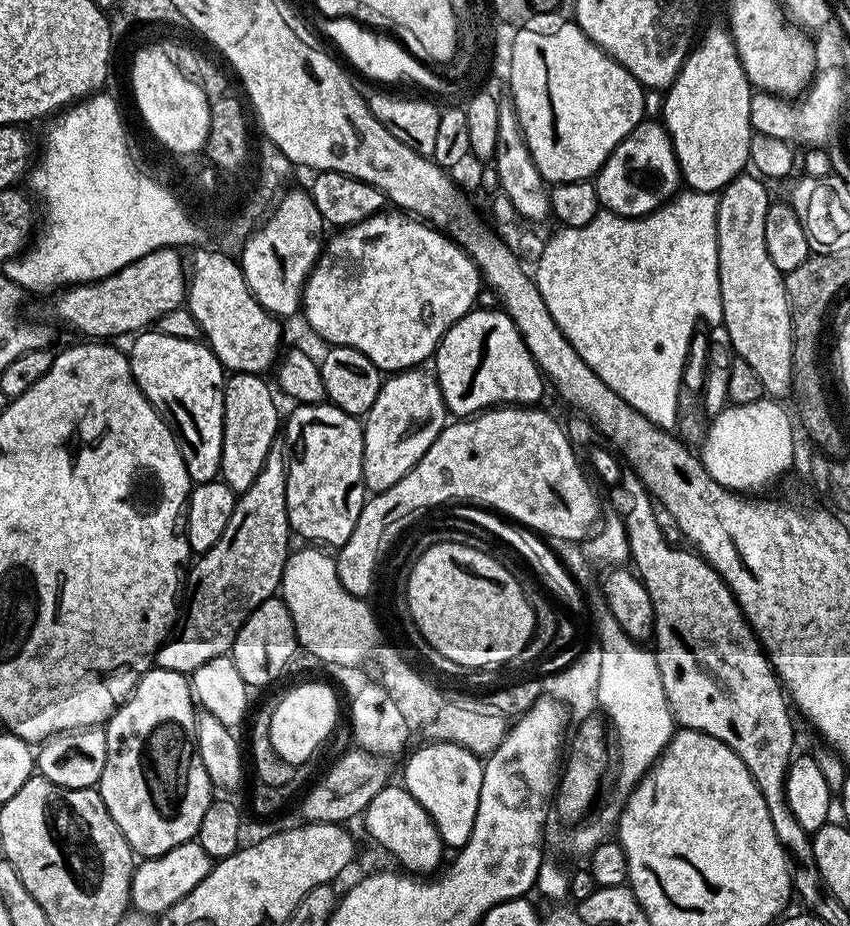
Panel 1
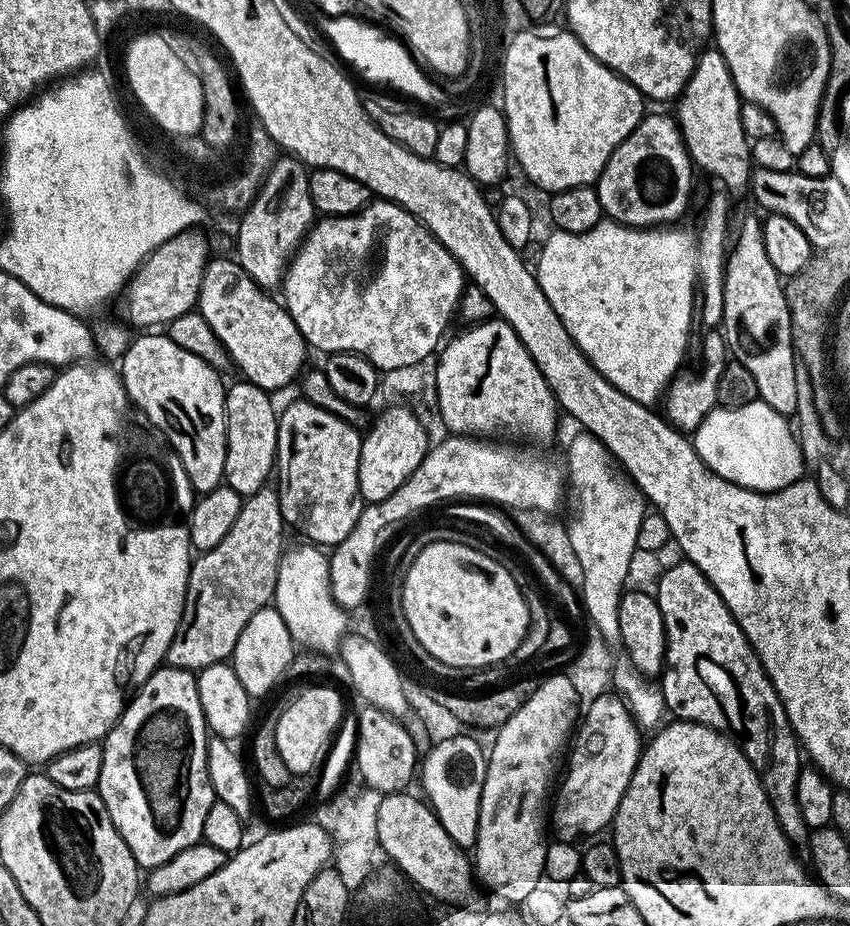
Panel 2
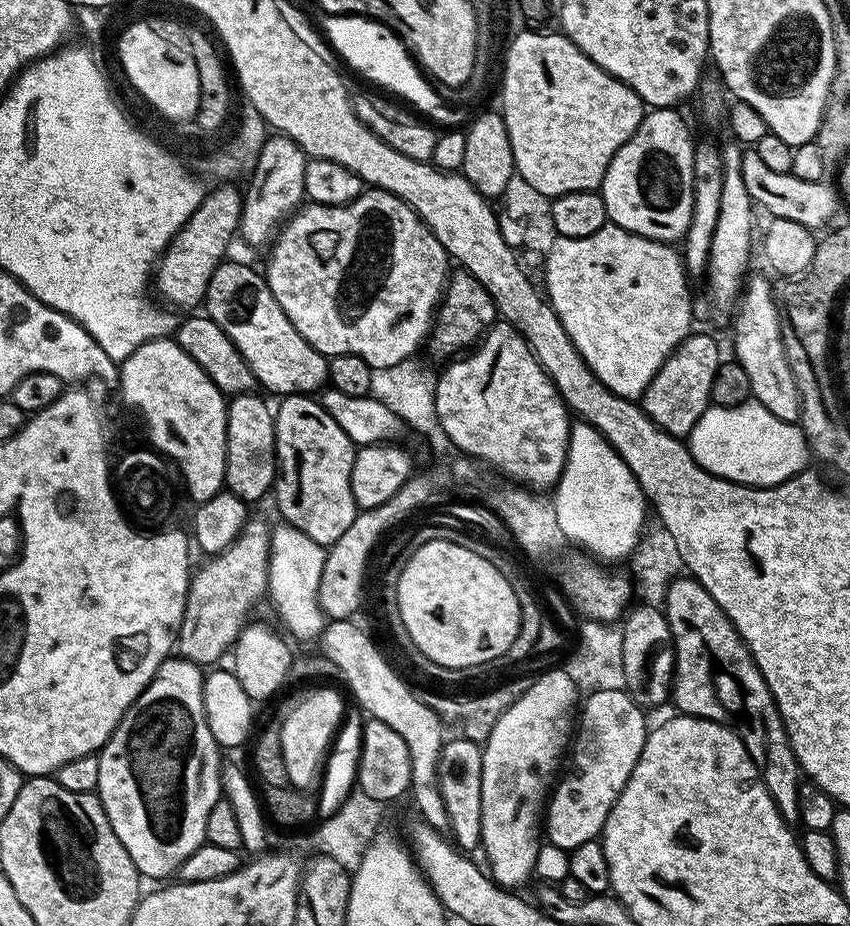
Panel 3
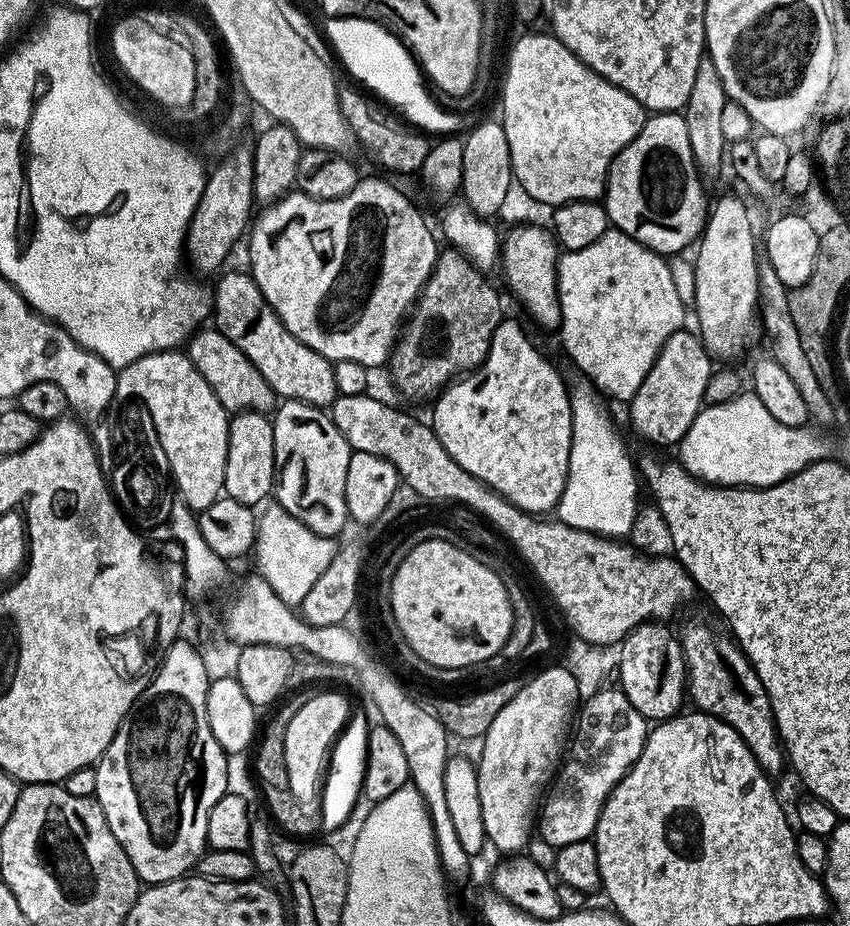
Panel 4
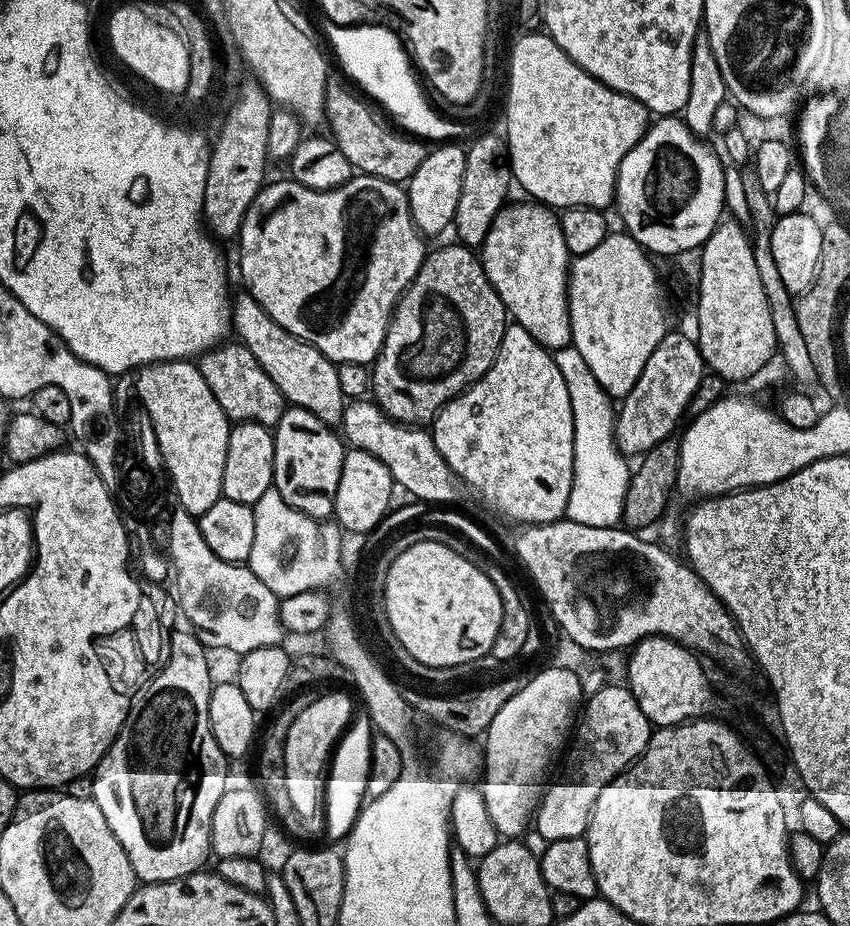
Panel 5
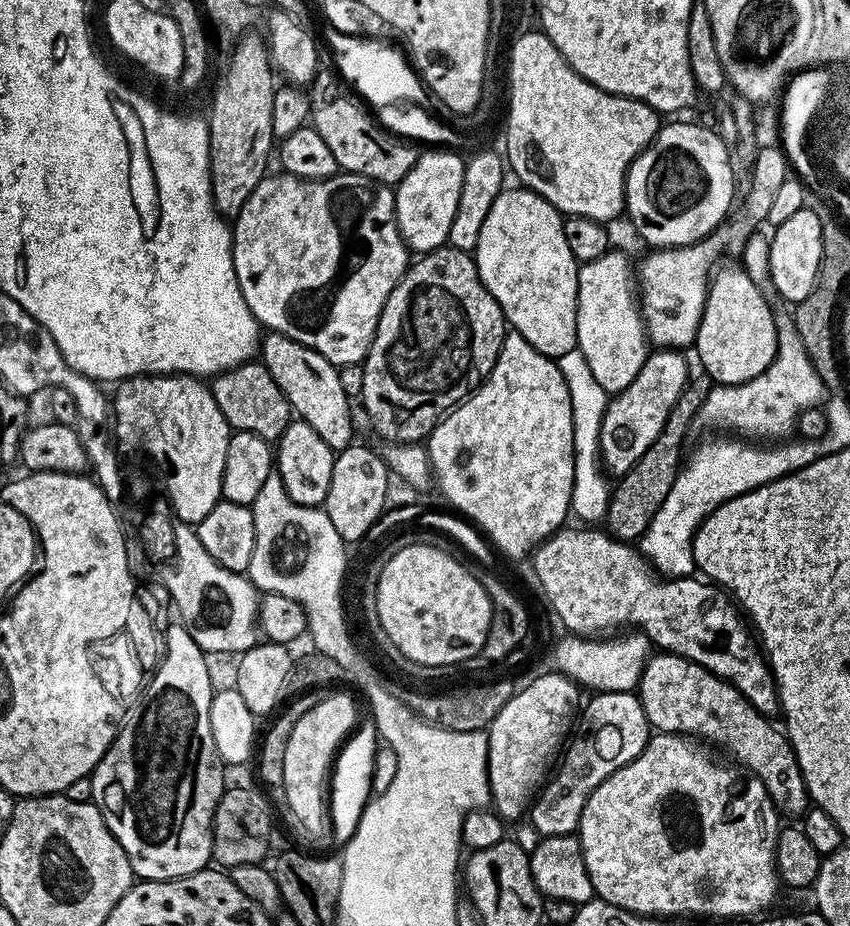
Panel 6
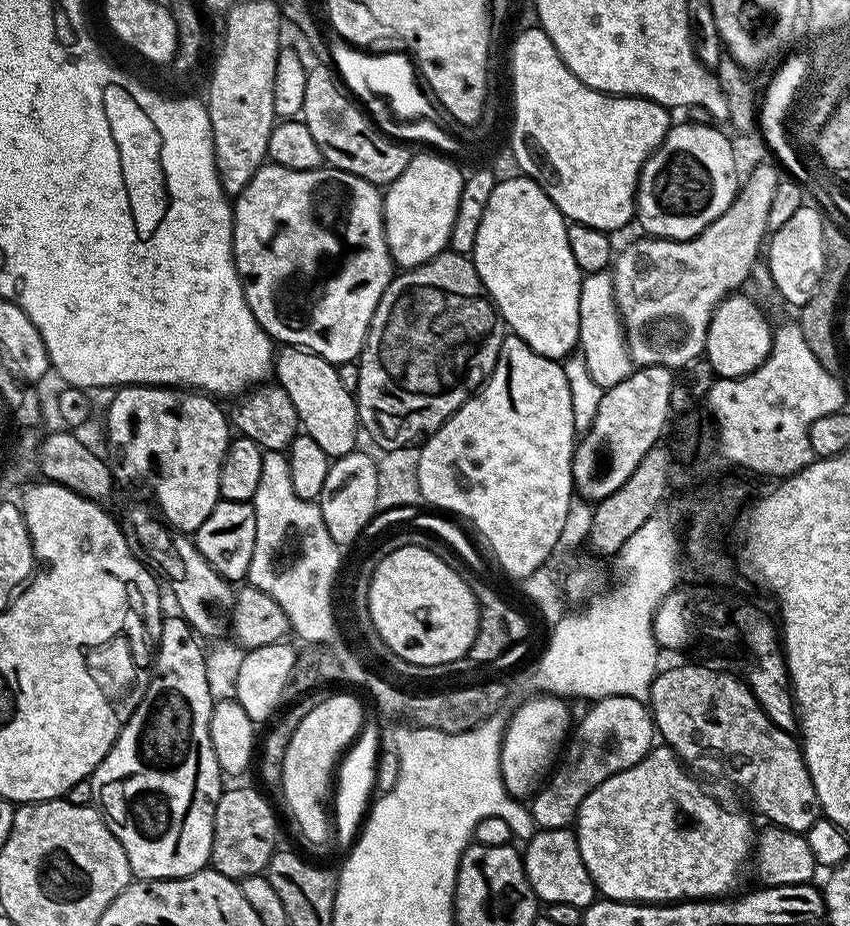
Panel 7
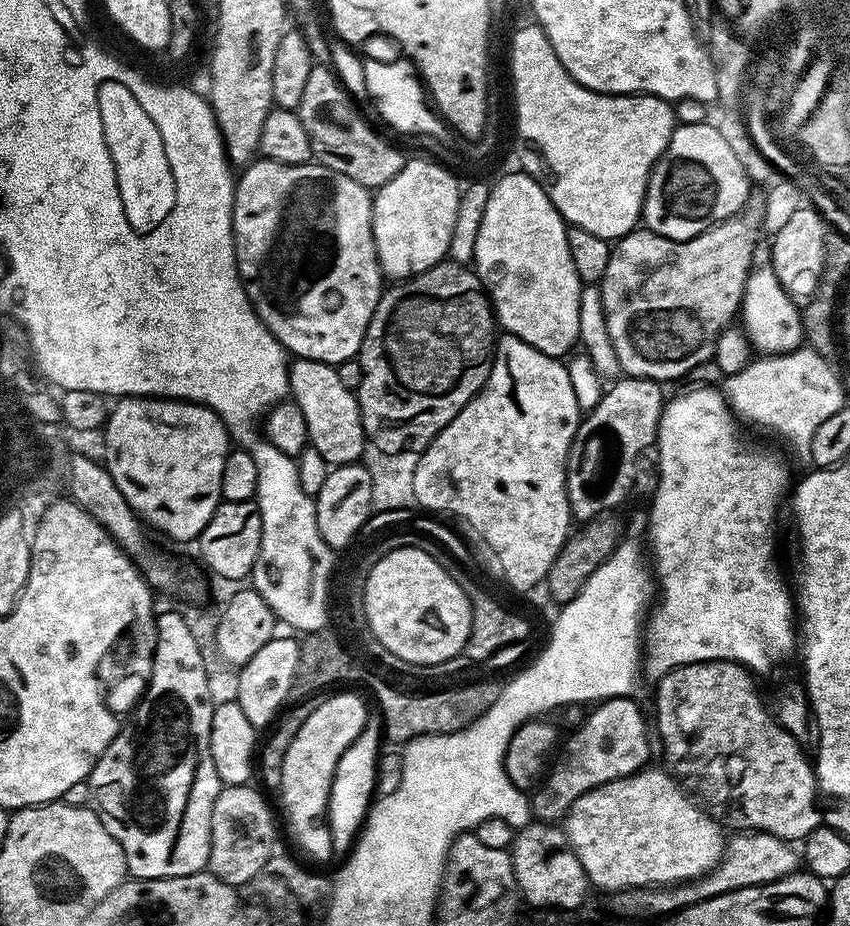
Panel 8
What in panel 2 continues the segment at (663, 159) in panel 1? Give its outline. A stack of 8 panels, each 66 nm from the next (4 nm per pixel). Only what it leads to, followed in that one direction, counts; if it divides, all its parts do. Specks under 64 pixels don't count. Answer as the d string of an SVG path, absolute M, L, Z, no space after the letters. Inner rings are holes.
M645 115L640 125L628 135L614 150L612 157L606 162L600 179L594 187L602 202L605 213L613 220L619 220L634 228L652 228L668 226L688 208L688 199L692 196L692 172L694 165L688 157L687 146L681 136L680 126L671 115Z

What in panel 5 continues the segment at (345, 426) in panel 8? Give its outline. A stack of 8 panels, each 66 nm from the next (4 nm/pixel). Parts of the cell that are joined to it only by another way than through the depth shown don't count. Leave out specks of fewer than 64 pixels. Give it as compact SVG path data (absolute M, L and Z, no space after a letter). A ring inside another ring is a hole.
M247 290L241 291L241 296L237 300L235 297L231 301L230 307L235 335L240 335L237 336L239 343L244 344L250 350L250 354L254 354L254 358L258 358L258 366L262 366L262 370L266 370L266 374L270 374L270 378L274 378L274 386L278 386L278 390L282 390L285 401L289 405L310 410L310 414L317 416L324 424L339 425L340 419L344 416L346 398L342 394L342 386L338 386L336 364L324 357L314 346L310 346L304 340L290 334L282 326L278 326L278 322L274 322L270 318L270 314L266 314L266 310L262 310L262 306L258 306L256 299Z

